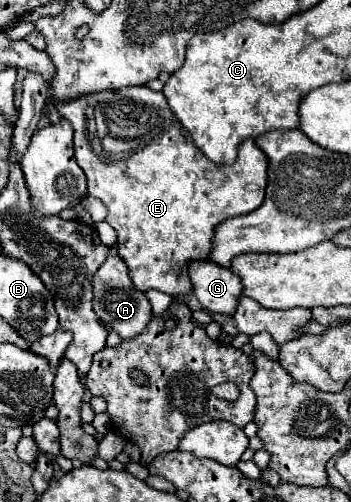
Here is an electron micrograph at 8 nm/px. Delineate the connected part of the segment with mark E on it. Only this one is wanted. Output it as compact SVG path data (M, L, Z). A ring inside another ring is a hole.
M127 86L117 92L95 92L69 102L55 102L55 106L61 116L67 118L75 128L75 158L87 176L87 194L99 198L107 206L105 220L117 232L119 256L127 264L129 276L137 290L145 292L153 288L173 298L189 292L191 288L185 278L181 278L179 284L179 268L183 276L191 260L207 260L215 226L227 218L253 212L261 206L265 198L269 162L261 148L255 144L255 140L249 138L241 142L237 158L229 166L209 162L209 158L205 158L205 154L193 144L193 138L183 130L181 122L169 110L163 92L153 92L147 86ZM95 114L103 114L107 124L113 122L115 126L119 126L119 138L137 140L139 150L135 150L133 156L125 158L123 162L107 162L107 150L91 150L91 142L87 142L87 122L91 122Z

